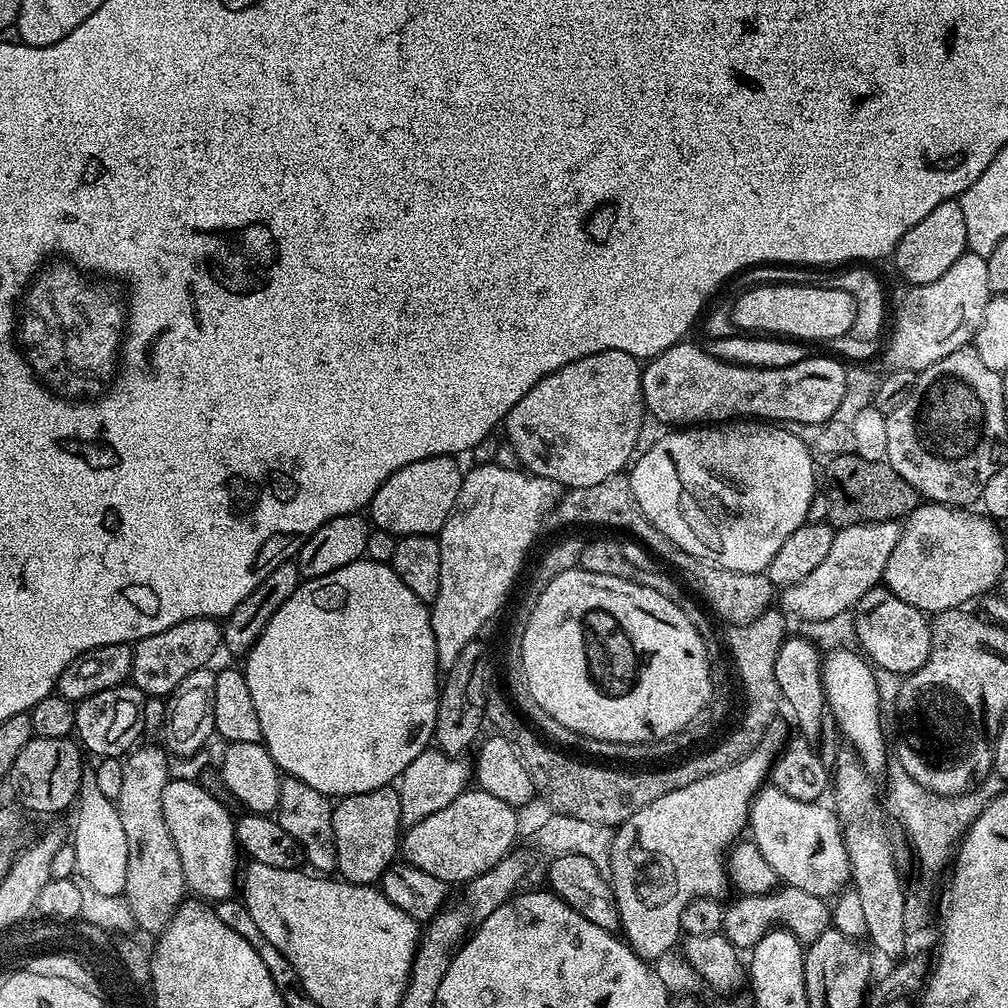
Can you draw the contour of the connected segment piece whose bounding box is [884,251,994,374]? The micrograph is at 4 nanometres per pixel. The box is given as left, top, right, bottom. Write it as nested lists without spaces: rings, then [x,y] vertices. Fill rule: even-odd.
[[[969,251],[958,258],[942,278],[907,290],[909,292],[905,294],[900,309],[897,312],[895,309],[890,324],[892,337],[888,340],[884,360],[891,370],[910,370],[917,374],[934,366],[934,362],[942,362],[946,354],[954,354],[954,350],[969,347],[975,341],[986,306],[994,295],[990,290],[985,257]]]

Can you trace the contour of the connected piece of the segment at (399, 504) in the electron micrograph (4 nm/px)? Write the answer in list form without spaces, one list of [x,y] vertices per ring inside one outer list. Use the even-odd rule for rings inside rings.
[[[431,456],[410,462],[410,466],[402,466],[402,470],[390,474],[390,478],[378,486],[370,505],[371,523],[397,538],[414,534],[436,536],[454,510],[463,481],[452,456]]]

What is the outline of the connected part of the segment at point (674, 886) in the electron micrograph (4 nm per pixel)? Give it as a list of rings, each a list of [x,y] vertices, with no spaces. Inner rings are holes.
[[[774,722],[766,730],[762,742],[750,750],[745,760],[739,760],[732,767],[718,770],[706,778],[698,778],[698,782],[690,782],[690,786],[662,794],[662,798],[650,802],[650,806],[642,806],[638,814],[615,829],[607,861],[612,866],[610,883],[620,911],[623,939],[644,960],[656,962],[659,956],[666,955],[675,944],[677,947],[682,936],[680,915],[690,901],[700,897],[720,898],[724,891],[729,891],[726,857],[732,845],[741,839],[740,831],[749,827],[752,801],[756,793],[765,787],[776,757],[785,744],[786,735],[779,728],[779,723]]]

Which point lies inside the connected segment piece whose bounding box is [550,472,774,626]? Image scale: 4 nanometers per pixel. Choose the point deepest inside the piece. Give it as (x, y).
(739, 598)

